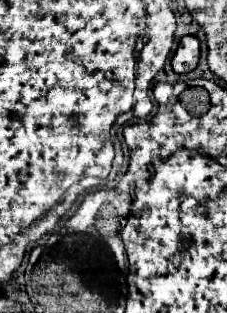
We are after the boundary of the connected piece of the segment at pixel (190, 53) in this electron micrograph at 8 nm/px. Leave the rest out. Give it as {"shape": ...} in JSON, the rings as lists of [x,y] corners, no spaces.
{"shape":[[[184,36],[172,56],[172,70],[176,74],[186,74],[196,68],[200,60],[200,42],[196,36]]]}

